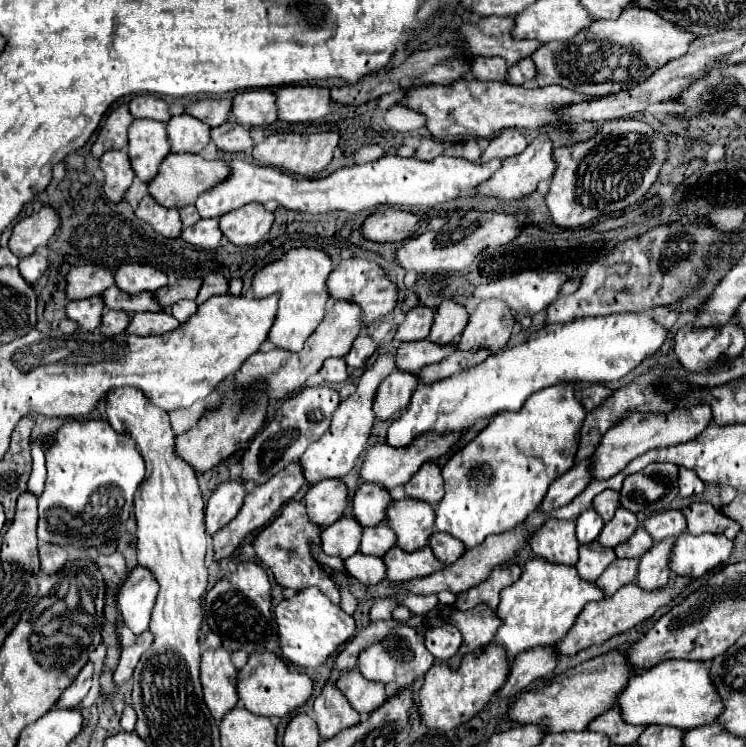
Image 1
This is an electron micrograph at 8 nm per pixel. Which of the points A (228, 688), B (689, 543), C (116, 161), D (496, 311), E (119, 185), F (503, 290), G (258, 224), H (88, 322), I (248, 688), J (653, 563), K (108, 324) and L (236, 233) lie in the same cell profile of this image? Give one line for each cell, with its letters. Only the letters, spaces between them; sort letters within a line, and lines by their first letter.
A
B
C E
D
F
G L
H
I
J
K

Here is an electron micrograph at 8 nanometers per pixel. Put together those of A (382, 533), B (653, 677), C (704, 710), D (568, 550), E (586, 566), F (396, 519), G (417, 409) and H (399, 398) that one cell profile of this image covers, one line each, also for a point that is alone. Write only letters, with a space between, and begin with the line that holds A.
A
B C
D
E
F
G
H

